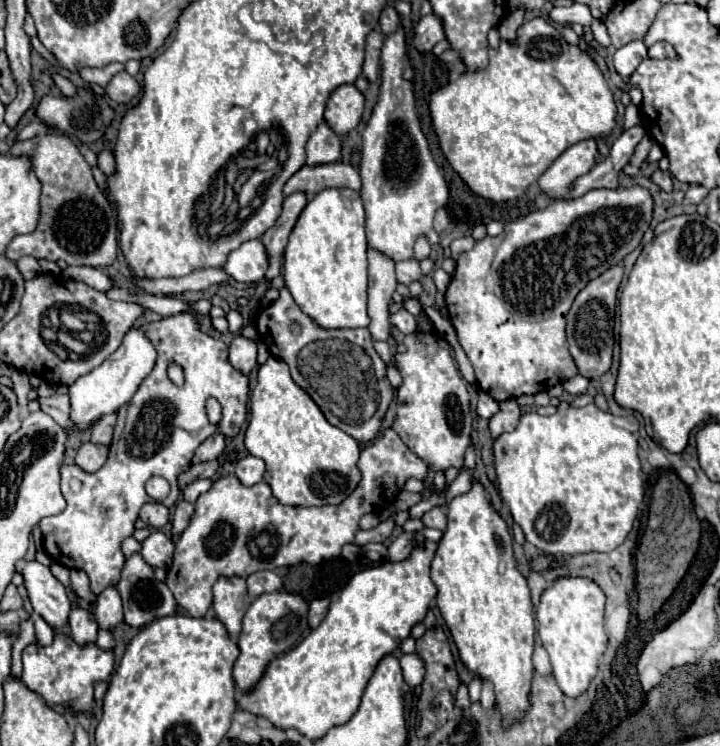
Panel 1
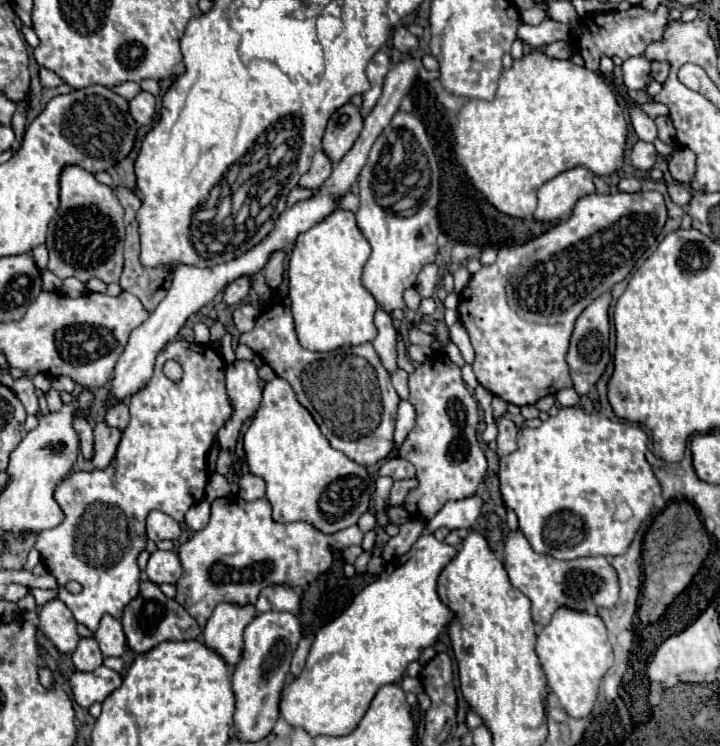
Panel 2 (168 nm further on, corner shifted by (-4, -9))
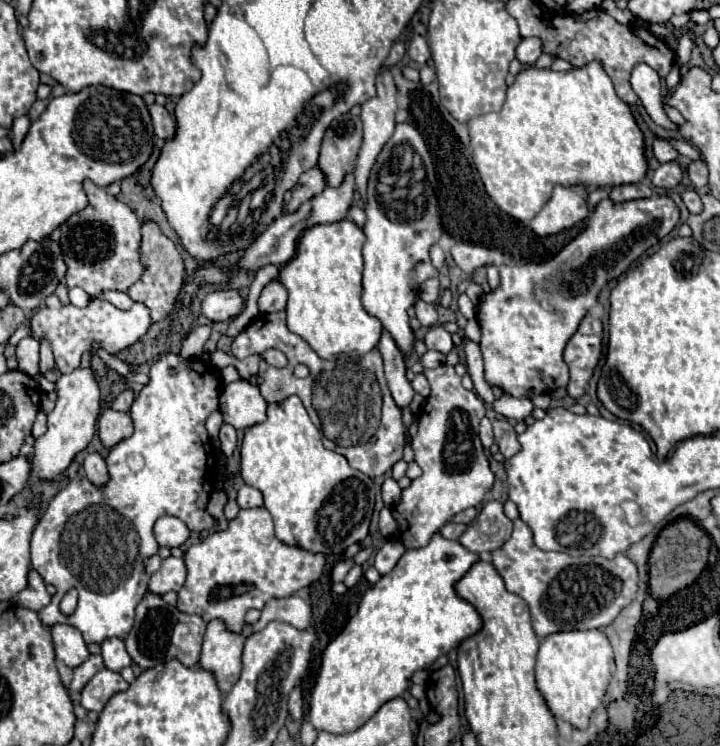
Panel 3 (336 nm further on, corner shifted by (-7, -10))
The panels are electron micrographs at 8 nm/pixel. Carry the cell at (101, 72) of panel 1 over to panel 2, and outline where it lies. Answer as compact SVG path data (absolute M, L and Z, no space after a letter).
M125 81L125 83L121 83L121 85L111 87L111 91L117 93L117 95L121 95L121 97L125 97L125 99L129 101L129 99L133 99L133 97L141 91L141 87L139 87L137 83L133 83L133 81Z

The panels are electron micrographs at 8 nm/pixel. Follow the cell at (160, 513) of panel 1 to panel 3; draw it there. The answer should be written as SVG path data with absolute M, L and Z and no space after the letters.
M162 516L154 524L154 536L156 536L156 542L160 546L176 548L176 546L182 546L188 540L190 530L182 520L178 520L174 516Z

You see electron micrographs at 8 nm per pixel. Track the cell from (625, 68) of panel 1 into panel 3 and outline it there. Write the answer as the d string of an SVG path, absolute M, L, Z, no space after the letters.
M638 64L632 72L630 84L632 84L632 90L636 92L636 96L642 100L642 106L646 108L646 112L650 114L650 118L656 124L660 124L666 130L676 128L664 112L662 84L660 84L660 76L656 74L656 70L652 70L648 64Z

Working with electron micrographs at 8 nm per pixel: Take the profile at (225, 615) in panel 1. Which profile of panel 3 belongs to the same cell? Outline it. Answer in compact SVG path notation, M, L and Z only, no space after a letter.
M214 620L208 624L198 666L212 672L222 694L228 694L228 690L232 690L232 686L236 684L236 678L240 676L240 654L244 642L246 636L238 636L226 630L224 622Z

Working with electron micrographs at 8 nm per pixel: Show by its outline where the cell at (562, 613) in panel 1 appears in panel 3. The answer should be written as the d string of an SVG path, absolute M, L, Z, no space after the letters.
M572 630L550 634L540 642L536 660L536 688L556 718L586 730L592 712L602 704L616 666L608 638L602 630Z

